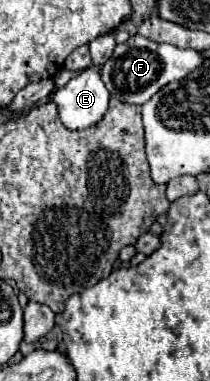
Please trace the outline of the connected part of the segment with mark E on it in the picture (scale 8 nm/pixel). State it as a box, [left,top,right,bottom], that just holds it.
[53,67,109,129]

